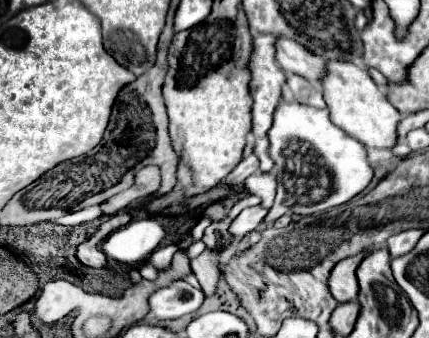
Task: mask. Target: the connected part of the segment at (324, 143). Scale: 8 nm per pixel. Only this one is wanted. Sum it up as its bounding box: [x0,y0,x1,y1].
[259,101,373,231]

